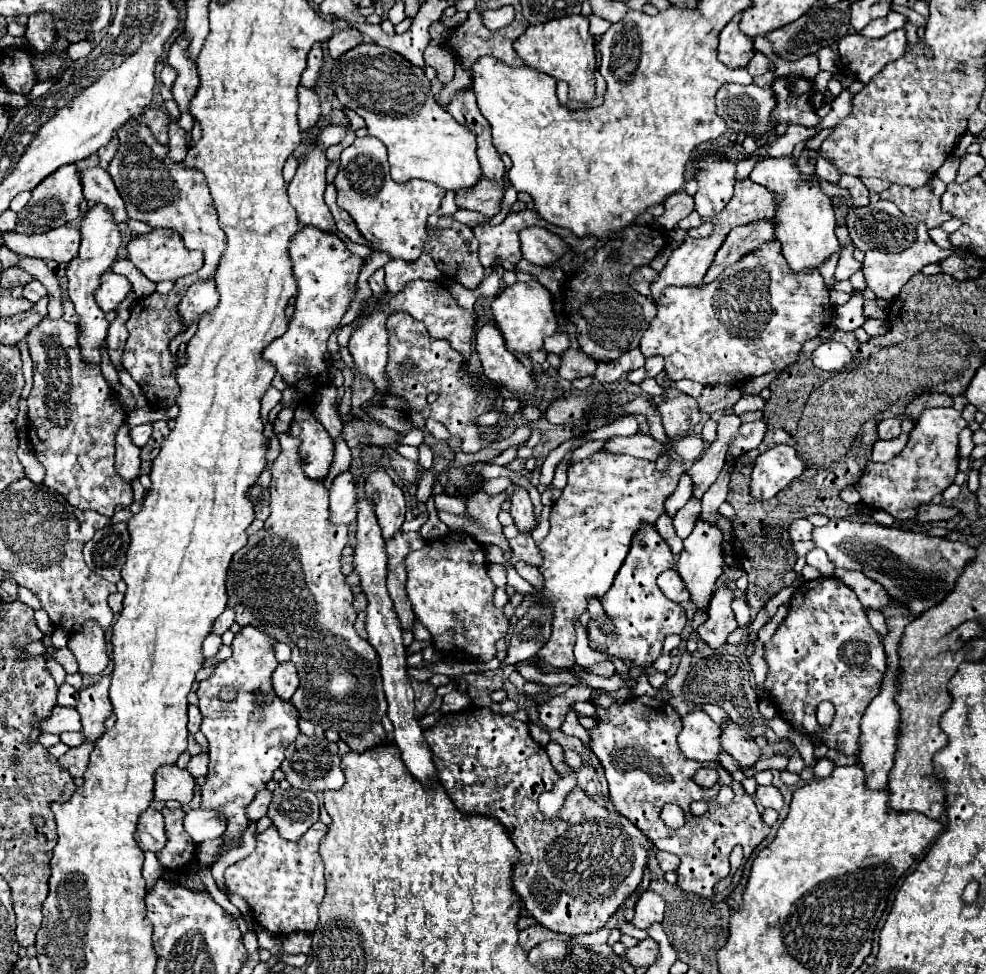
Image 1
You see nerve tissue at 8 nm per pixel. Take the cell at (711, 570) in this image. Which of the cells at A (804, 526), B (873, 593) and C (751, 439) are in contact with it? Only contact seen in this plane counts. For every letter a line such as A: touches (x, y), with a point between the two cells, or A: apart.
A: apart
B: apart
C: apart

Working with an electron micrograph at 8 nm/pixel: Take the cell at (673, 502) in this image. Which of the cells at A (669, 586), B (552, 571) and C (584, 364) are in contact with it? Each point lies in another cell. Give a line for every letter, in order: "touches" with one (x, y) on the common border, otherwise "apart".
A: apart
B: touches (673, 491)
C: apart

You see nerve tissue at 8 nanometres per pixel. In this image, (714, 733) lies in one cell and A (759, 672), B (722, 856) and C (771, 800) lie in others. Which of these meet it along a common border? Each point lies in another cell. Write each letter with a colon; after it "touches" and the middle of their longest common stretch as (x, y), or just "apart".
A: apart
B: touches (680, 748)
C: apart

